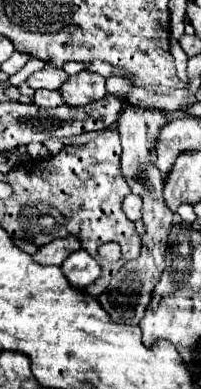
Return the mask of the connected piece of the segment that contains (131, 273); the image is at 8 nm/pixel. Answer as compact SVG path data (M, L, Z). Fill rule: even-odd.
M125 107L119 117L119 135L121 135L121 173L131 187L135 195L141 195L143 199L143 223L145 223L145 233L141 235L141 253L137 259L127 261L119 273L111 279L107 289L97 297L103 305L105 311L117 313L113 315L117 321L127 321L127 323L139 323L149 301L155 283L159 281L163 269L165 269L165 249L167 249L167 235L171 231L173 223L173 211L165 205L163 201L163 175L155 165L153 157L153 141L157 139L157 133L165 125L165 115L163 111L157 109L135 109L135 107Z

